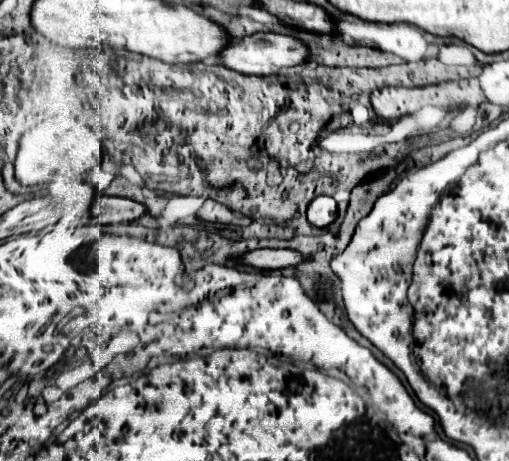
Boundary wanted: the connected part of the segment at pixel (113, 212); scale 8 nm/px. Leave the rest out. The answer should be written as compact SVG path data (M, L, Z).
M98 194L92 204L92 216L102 226L132 222L132 220L140 218L144 212L146 212L146 208L138 202L132 202L128 198L106 196L106 194Z

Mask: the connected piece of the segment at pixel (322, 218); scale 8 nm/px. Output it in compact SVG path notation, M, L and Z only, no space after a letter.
M318 196L308 206L308 222L318 228L330 226L336 220L336 214L338 214L338 206L336 200L330 196Z

